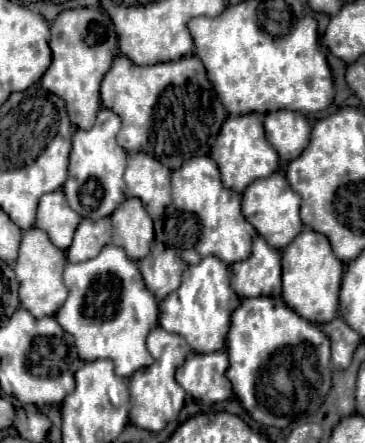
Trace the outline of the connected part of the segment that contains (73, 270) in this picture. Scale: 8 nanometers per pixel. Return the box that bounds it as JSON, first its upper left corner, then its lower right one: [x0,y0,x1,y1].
[56,245,158,377]

